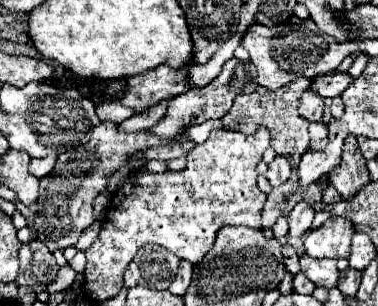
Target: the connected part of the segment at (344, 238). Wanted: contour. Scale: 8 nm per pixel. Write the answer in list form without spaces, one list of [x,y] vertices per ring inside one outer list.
[[[328,219],[320,229],[308,233],[304,247],[310,257],[330,257],[330,259],[348,259],[350,257],[350,239],[354,225],[348,219]]]

